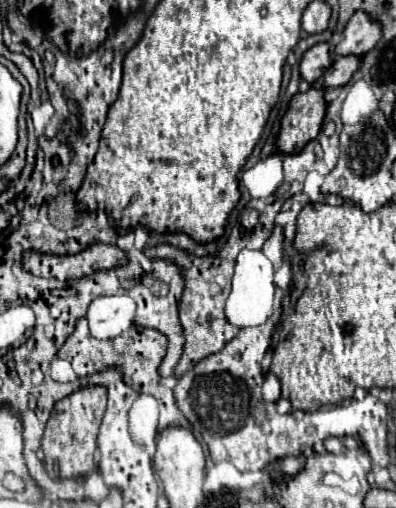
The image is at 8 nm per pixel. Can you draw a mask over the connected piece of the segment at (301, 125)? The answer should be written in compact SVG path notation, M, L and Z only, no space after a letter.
M309 88L307 92L295 94L281 120L277 148L285 150L285 154L301 152L301 148L319 134L325 108L327 102L323 88Z

